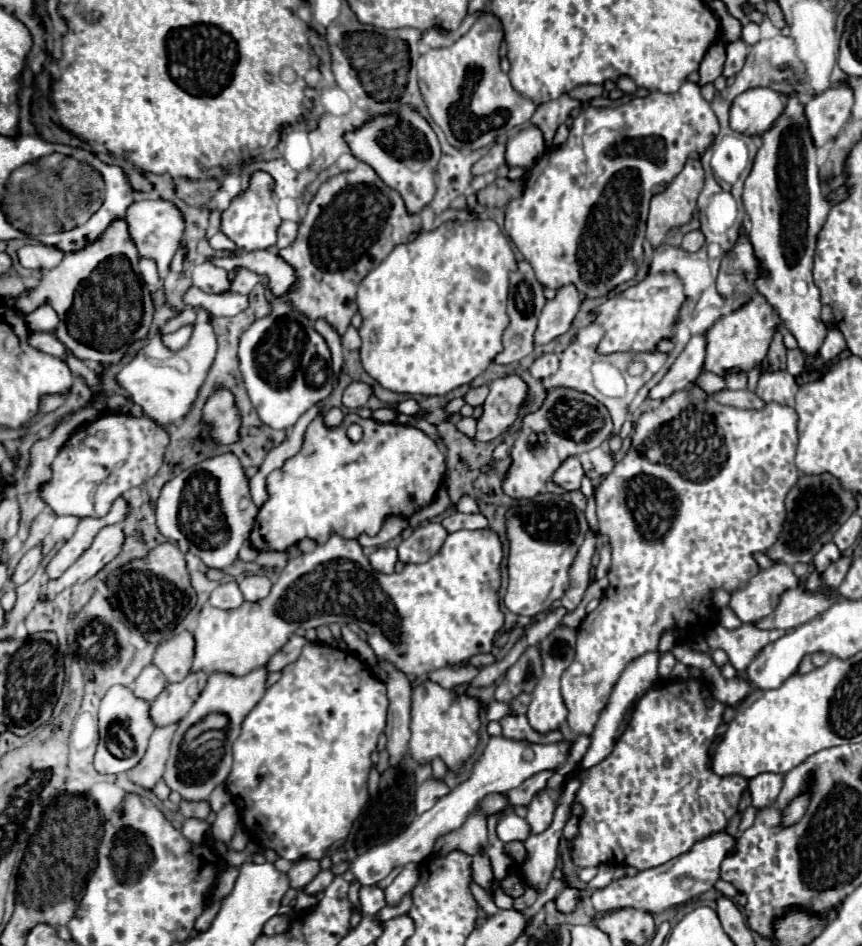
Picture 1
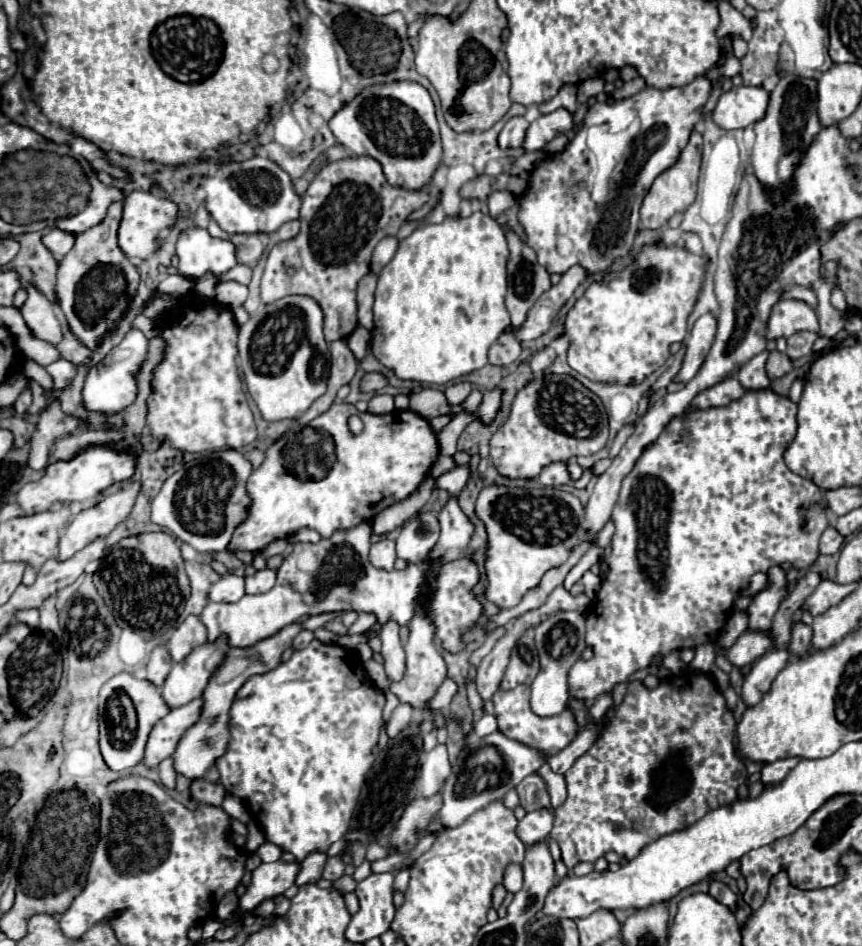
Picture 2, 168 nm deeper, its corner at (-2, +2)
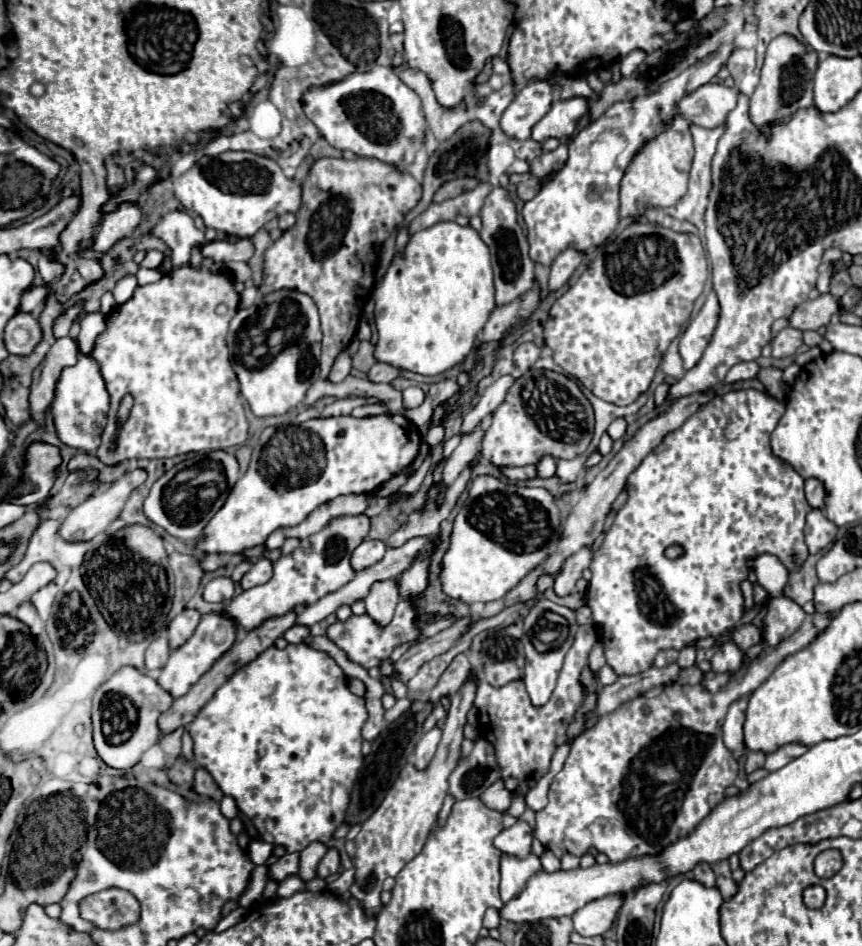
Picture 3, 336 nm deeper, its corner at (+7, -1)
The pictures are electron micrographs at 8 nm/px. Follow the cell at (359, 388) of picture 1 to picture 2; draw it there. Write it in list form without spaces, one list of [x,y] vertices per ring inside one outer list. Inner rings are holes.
[[[370,372],[370,374],[366,374],[364,380],[362,380],[362,390],[364,390],[364,392],[374,392],[374,390],[384,388],[386,384],[388,384],[386,376],[382,376],[382,374],[378,374],[378,372]]]

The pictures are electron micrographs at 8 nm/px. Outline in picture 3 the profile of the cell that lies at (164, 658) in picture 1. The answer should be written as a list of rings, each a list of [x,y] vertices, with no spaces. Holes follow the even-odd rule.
[[[183,609],[167,627],[167,635],[169,635],[169,647],[171,651],[179,649],[197,629],[201,619],[201,613],[197,613],[195,609]]]

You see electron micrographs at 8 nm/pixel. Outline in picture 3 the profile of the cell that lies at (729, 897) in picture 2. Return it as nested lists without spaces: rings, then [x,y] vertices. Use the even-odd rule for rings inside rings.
[[[699,865],[699,867],[695,867],[693,869],[693,875],[695,875],[695,881],[699,881],[701,885],[705,885],[705,887],[715,887],[715,875],[713,875],[713,871],[711,871],[711,867],[709,865]]]

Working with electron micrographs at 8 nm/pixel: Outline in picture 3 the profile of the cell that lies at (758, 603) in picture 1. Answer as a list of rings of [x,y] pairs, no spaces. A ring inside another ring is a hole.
[[[753,623],[749,625],[741,625],[735,633],[733,633],[733,643],[737,643],[739,647],[743,647],[743,651],[755,643],[759,643],[761,639],[761,629],[755,627]]]

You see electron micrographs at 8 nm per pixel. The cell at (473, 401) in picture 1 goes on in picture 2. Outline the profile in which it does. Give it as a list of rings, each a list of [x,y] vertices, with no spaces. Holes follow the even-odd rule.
[[[458,382],[458,384],[452,384],[452,386],[448,386],[448,388],[444,390],[450,406],[460,404],[470,392],[472,392],[472,384],[470,384],[470,382]]]

